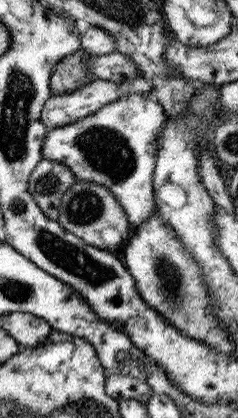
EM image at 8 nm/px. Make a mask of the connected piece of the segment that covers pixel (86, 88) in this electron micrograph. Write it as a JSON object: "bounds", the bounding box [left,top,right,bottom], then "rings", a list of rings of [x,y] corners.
{"bounds":[40,75,156,131],"rings":[[[137,75],[132,81],[128,83],[114,83],[113,81],[94,80],[90,83],[78,88],[69,94],[50,96],[45,105],[42,106],[40,114],[40,121],[45,124],[47,131],[60,127],[70,122],[76,121],[81,117],[86,117],[93,111],[100,109],[108,102],[123,96],[124,94],[150,94],[151,98],[156,101],[152,86],[141,76]]]}

